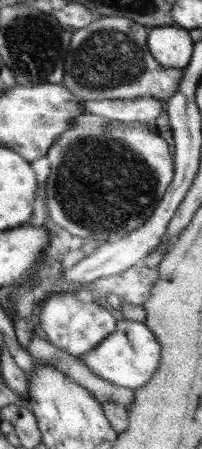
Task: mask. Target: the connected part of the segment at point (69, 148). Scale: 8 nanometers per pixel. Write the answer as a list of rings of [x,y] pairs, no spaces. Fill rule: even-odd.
[[[80,114],[72,125],[58,136],[47,152],[50,163],[45,182],[47,214],[60,228],[73,236],[88,239],[102,239],[108,242],[128,236],[142,227],[156,211],[174,176],[173,154],[170,145],[141,121],[124,122],[116,119],[102,119],[100,115]]]

